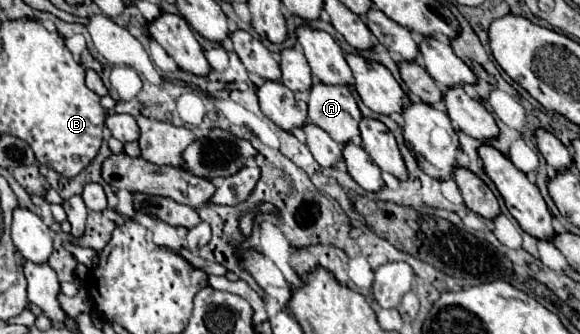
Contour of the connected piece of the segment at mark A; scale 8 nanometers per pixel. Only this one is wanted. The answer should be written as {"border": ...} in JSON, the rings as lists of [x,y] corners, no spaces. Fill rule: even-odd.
{"border":[[[314,83],[308,101],[310,123],[324,129],[334,141],[346,145],[348,141],[360,141],[358,123],[362,113],[348,87]]]}

